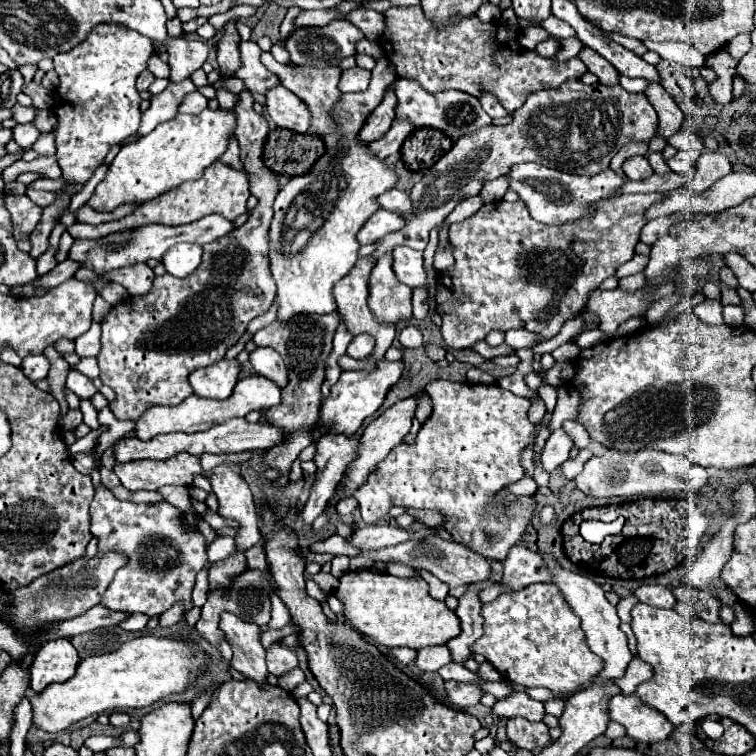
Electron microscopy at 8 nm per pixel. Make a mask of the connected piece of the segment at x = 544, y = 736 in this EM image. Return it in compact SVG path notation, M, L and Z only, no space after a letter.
M513 717L507 721L507 737L521 749L539 751L551 743L549 727L545 723L531 723L523 717Z

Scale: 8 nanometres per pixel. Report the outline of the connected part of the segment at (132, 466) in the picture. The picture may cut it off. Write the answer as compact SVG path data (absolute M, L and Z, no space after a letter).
M179 453L163 461L131 461L117 463L113 467L121 485L129 491L157 491L163 485L191 487L195 475L201 475L201 463L197 455Z

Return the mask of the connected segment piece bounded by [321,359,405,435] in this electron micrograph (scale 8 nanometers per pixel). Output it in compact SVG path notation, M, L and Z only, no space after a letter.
M383 359L371 371L343 371L339 381L331 387L331 395L325 399L321 407L321 421L331 423L331 433L353 435L367 417L371 417L385 401L387 391L401 379L403 361L387 361Z

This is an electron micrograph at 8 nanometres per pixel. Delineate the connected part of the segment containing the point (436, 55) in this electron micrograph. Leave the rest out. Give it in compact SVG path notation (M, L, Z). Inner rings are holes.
M391 7L383 11L385 31L379 39L387 59L395 65L397 77L415 79L425 91L441 93L447 89L463 91L473 97L491 93L499 103L513 113L525 99L541 89L561 87L567 79L581 79L587 71L585 63L577 57L569 61L555 61L541 57L535 49L519 45L519 31L503 25L501 21L481 23L477 15L457 19L447 27L431 27L431 21L417 7Z

